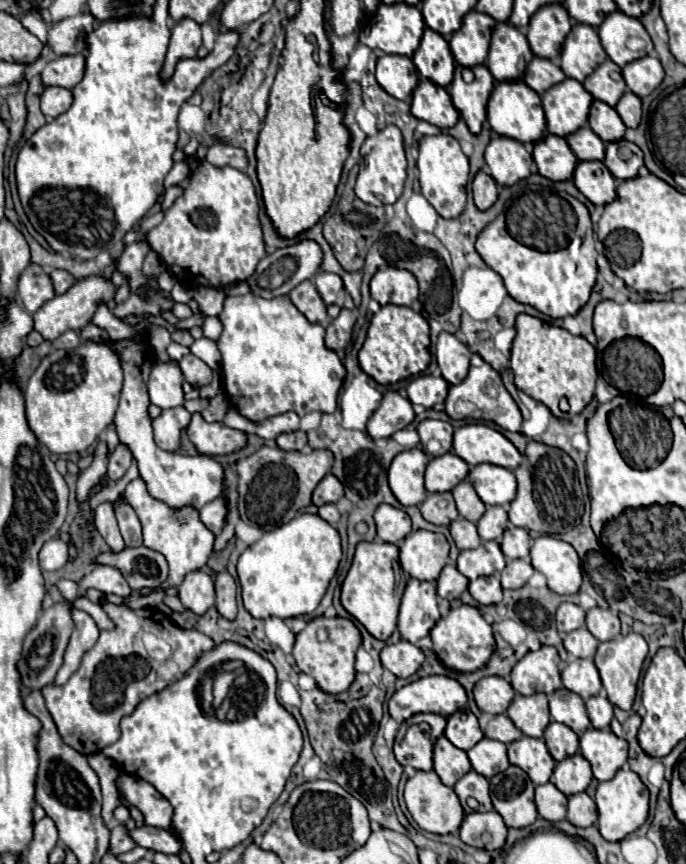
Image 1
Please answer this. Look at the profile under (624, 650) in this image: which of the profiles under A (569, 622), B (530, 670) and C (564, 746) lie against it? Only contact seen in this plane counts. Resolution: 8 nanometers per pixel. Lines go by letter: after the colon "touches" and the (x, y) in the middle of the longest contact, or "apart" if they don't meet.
A: apart
B: apart
C: apart

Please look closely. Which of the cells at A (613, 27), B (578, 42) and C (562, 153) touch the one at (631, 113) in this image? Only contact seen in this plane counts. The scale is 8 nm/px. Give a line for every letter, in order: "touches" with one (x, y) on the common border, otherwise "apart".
A: apart
B: apart
C: apart

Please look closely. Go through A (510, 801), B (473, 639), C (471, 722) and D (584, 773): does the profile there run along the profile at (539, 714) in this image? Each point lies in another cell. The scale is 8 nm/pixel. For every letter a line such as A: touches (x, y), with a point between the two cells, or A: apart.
A: apart
B: apart
C: apart
D: apart

